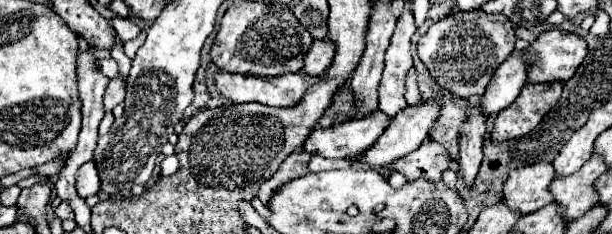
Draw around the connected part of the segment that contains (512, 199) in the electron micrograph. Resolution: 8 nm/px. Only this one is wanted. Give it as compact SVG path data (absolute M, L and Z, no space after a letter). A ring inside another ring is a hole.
M534 163L514 169L504 181L502 201L520 215L534 213L540 207L552 203L548 185L554 177L556 173L552 169L552 163Z

